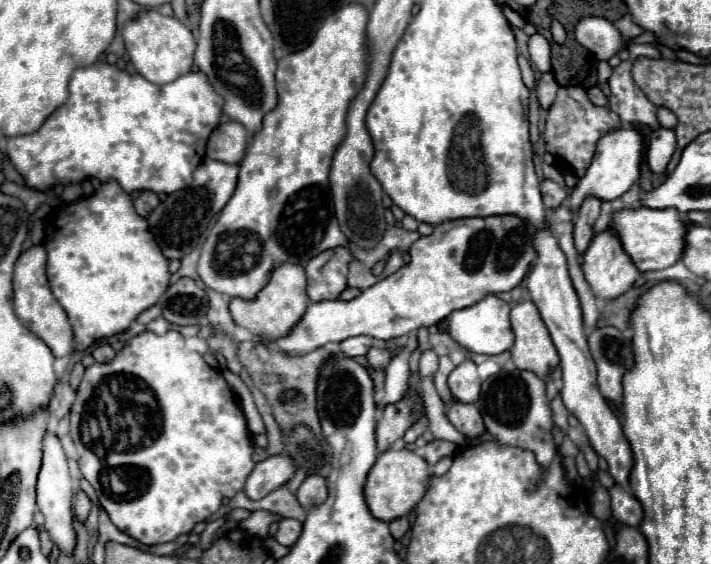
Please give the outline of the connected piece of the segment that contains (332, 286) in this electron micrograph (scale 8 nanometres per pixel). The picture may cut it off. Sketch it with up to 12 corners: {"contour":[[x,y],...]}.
{"contour":[[346,247],[318,253],[306,265],[312,301],[346,289]]}

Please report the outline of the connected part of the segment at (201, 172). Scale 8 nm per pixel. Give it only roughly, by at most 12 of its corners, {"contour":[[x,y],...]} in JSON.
{"contour":[[202,163],[148,215],[166,259],[188,255],[236,189],[238,165]]}

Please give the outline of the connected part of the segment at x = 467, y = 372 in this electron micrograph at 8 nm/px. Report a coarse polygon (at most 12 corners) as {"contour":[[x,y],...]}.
{"contour":[[462,361],[448,377],[460,403],[476,403],[482,381],[476,363]]}

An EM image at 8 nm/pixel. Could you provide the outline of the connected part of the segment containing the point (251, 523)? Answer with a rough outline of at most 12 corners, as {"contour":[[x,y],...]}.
{"contour":[[254,511],[240,527],[256,537],[268,535],[268,523],[278,515]]}

